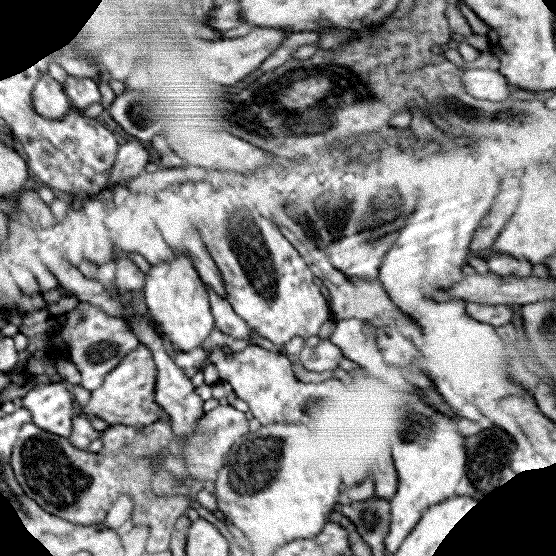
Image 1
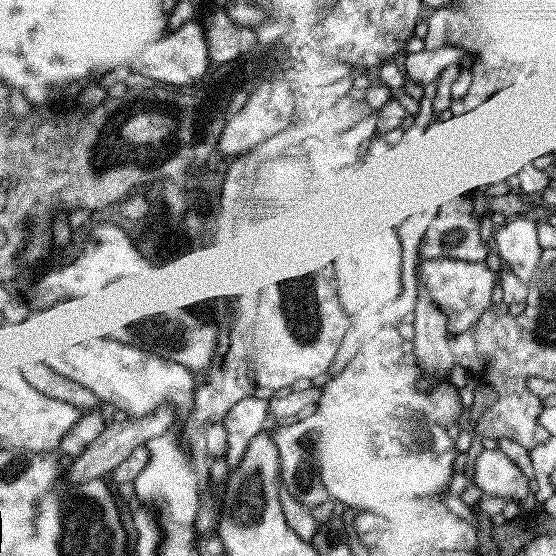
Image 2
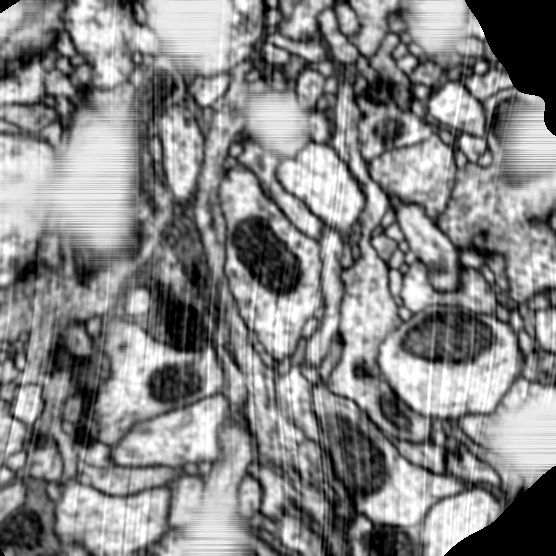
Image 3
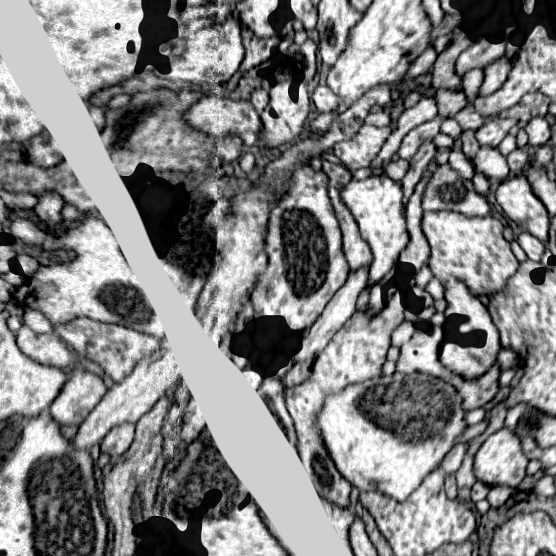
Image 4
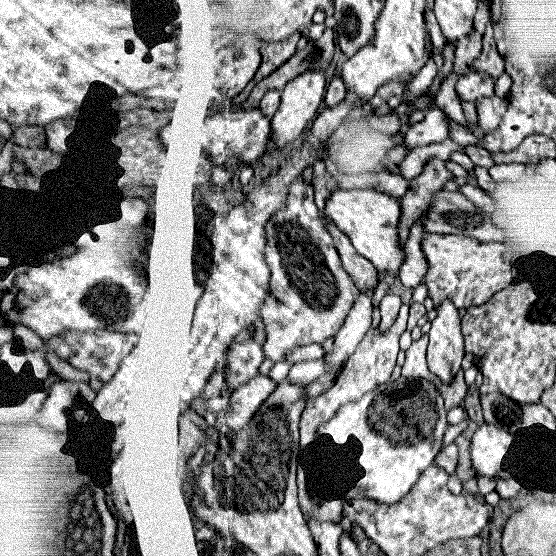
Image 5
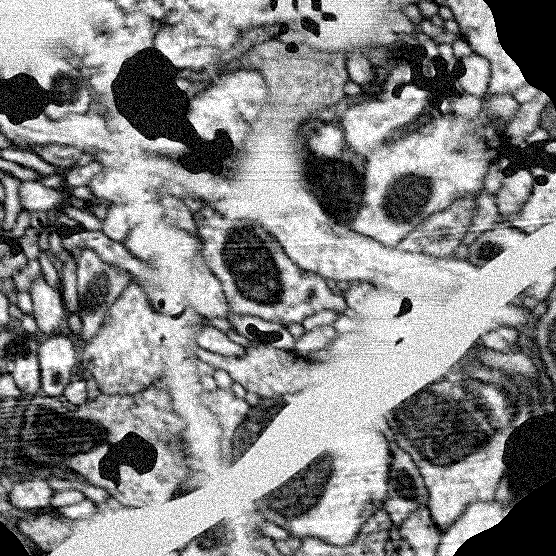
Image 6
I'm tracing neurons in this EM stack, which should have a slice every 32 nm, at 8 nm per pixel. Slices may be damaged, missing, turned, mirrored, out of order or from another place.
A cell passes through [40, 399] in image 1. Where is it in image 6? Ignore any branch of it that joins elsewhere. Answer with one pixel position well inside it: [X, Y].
[57, 358]

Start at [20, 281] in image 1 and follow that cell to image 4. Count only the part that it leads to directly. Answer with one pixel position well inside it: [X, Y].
[498, 71]

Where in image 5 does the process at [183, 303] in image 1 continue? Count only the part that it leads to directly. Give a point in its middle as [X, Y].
[367, 218]

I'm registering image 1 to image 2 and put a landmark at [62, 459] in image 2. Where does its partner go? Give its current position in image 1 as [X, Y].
[537, 269]

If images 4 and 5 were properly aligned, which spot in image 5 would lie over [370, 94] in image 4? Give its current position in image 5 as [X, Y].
[382, 92]

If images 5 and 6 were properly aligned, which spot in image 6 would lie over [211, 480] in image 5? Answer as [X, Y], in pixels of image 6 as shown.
[492, 402]

